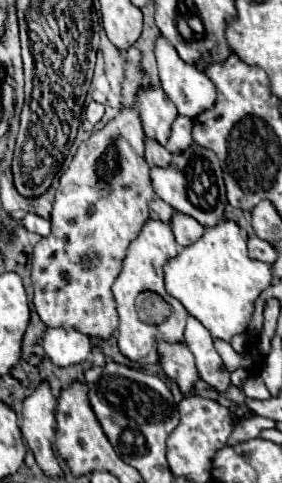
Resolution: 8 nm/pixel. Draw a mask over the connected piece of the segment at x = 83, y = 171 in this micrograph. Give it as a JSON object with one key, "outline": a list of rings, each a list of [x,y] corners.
{"outline":[[[124,107],[100,131],[80,143],[70,167],[60,177],[54,209],[50,215],[52,233],[34,247],[32,259],[32,285],[34,307],[48,327],[74,327],[90,337],[106,339],[118,327],[116,303],[112,297],[112,283],[122,271],[122,261],[130,243],[140,235],[144,223],[150,219],[148,205],[156,197],[150,167],[144,159],[146,135],[138,115],[138,107]]]}

